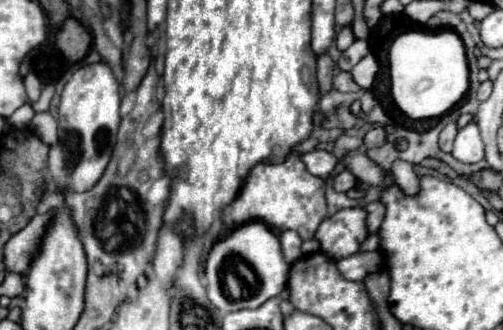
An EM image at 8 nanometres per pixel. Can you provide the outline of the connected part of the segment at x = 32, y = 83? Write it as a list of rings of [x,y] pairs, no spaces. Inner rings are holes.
[[[35,73],[25,75],[23,83],[25,83],[25,91],[27,91],[27,93],[33,93],[33,97],[29,97],[29,101],[37,101],[37,97],[39,97],[39,93],[41,93],[41,83],[39,83],[37,75],[35,75]]]

